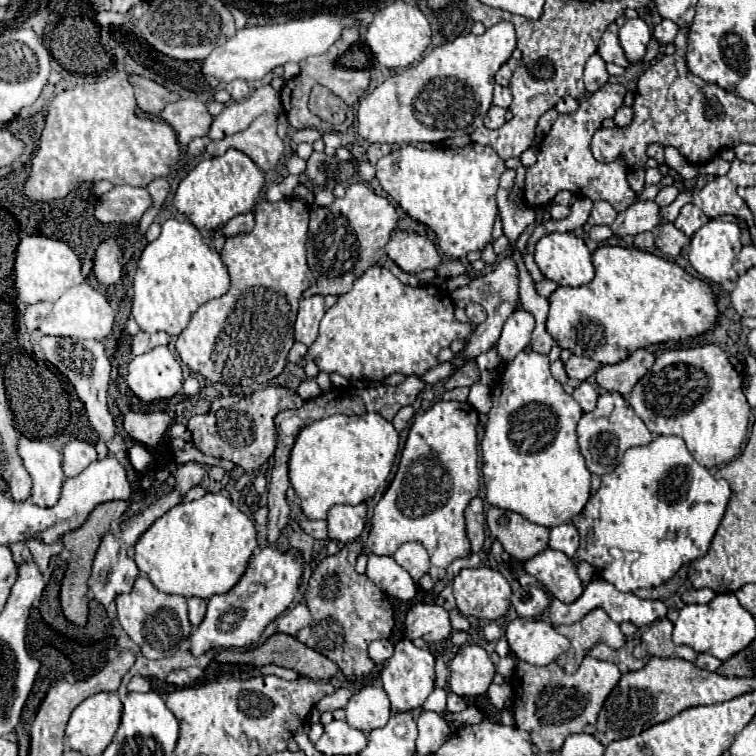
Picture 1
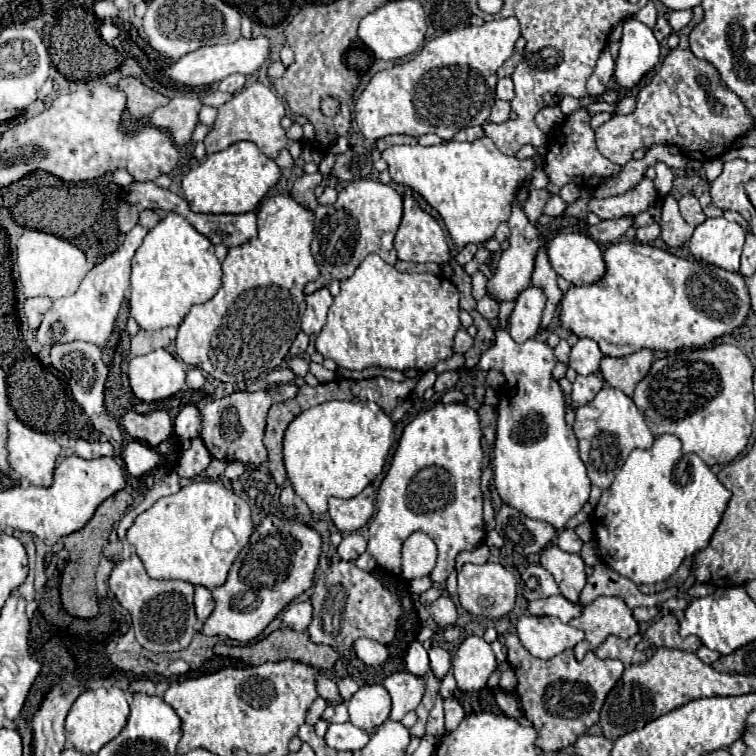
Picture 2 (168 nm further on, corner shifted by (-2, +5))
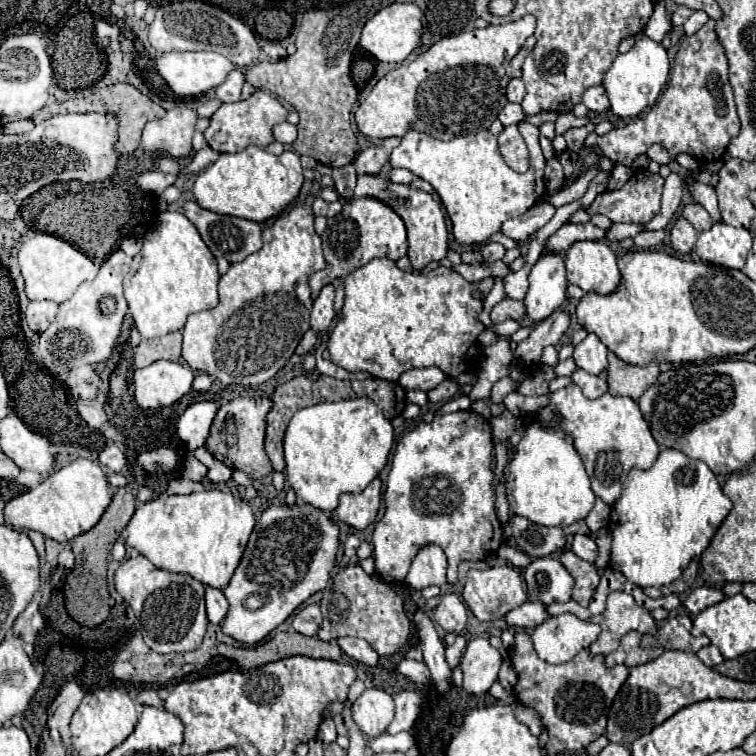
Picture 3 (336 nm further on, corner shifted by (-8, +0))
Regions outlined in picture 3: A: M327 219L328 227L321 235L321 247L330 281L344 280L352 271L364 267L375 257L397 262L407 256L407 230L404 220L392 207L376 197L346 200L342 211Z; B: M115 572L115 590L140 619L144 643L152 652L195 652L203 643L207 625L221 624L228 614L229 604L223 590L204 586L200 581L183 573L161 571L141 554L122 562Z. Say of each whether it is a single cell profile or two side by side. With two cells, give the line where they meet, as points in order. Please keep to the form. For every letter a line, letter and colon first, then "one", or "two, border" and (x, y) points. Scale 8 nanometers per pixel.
A: one
B: two, border (205, 586), (204, 608), (209, 623)

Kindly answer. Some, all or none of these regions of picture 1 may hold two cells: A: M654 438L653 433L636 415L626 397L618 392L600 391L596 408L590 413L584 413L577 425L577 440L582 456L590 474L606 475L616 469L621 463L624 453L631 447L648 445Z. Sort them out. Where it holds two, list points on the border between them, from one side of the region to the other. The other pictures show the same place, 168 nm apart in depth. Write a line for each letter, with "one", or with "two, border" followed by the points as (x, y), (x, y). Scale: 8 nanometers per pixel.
A: one

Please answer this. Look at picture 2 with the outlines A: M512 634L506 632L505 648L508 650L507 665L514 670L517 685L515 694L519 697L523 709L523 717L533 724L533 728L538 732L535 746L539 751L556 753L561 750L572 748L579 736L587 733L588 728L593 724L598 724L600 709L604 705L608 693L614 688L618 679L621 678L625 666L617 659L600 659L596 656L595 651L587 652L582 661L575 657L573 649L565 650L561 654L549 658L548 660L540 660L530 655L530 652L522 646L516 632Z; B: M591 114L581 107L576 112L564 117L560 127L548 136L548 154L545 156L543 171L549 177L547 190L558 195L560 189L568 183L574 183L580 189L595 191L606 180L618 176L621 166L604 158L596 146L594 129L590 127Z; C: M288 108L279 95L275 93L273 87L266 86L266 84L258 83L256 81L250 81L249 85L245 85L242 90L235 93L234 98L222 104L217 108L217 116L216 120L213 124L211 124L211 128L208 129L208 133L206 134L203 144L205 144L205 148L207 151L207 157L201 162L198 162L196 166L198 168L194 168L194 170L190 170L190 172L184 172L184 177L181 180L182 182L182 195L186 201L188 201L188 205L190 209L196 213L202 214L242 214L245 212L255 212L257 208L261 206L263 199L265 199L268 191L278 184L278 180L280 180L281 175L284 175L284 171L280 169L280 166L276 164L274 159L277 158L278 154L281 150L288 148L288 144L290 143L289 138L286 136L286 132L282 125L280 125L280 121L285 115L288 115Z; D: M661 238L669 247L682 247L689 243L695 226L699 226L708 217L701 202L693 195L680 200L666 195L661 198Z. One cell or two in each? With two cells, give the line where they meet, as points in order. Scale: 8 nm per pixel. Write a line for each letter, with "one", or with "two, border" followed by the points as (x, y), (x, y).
A: one
B: one
C: two, border (207, 155), (224, 149), (236, 141), (249, 140), (263, 153), (273, 159)
D: two, border (677, 200), (679, 214), (694, 227)

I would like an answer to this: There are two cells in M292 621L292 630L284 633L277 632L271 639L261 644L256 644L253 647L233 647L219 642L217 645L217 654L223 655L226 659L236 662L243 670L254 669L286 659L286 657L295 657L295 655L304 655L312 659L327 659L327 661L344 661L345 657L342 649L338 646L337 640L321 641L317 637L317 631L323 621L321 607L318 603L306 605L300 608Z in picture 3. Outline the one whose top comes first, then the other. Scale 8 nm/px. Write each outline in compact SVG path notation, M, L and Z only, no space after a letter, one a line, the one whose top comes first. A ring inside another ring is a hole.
M312 603L299 610L292 621L293 631L307 637L317 636L317 631L323 621L320 605Z
M288 630L284 633L277 632L271 639L253 647L233 647L219 642L217 645L217 654L223 655L226 659L236 662L243 670L254 669L286 659L286 657L295 657L295 655L304 655L312 659L327 659L327 661L344 661L345 657L342 649L338 646L337 640L321 641L317 636L307 637L307 635L298 634L297 631Z

